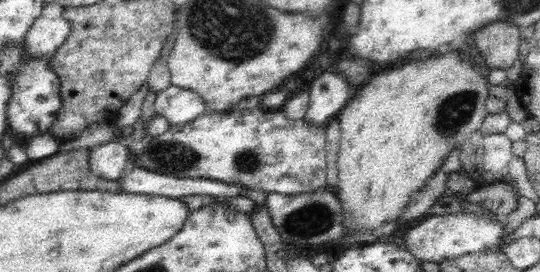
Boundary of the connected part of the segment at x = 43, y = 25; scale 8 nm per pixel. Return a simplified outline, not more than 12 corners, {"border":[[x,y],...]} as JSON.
{"border":[[39,16],[22,54],[51,56],[69,36],[63,17]]}

